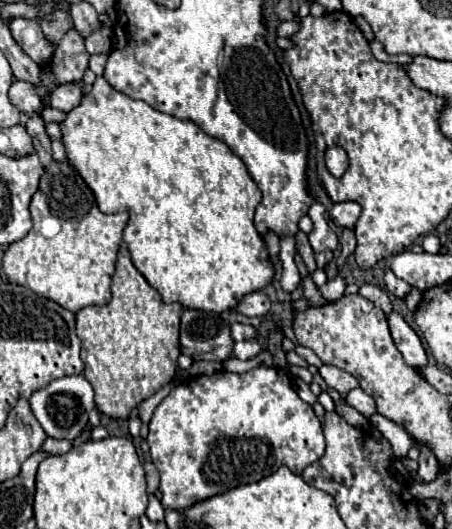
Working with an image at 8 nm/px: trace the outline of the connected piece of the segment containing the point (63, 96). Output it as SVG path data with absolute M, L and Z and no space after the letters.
M65 83L65 85L57 85L51 95L49 95L49 105L53 109L59 109L59 111L69 111L73 109L75 105L79 105L83 93L79 89L77 83Z

